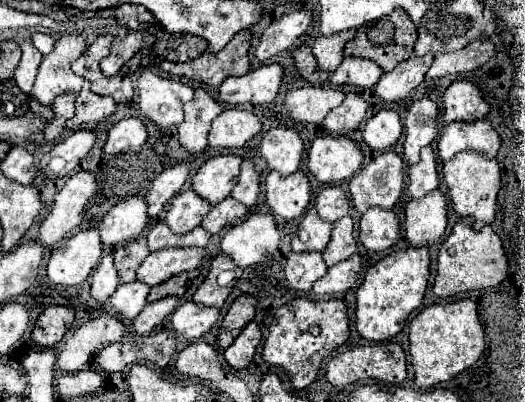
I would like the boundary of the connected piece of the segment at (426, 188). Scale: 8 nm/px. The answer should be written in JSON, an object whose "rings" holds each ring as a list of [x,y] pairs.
{"rings":[[[425,146],[421,150],[421,160],[415,166],[409,166],[409,184],[407,190],[413,200],[423,198],[431,190],[439,186],[439,176],[437,176],[437,166],[435,166],[435,152],[431,146]]]}

